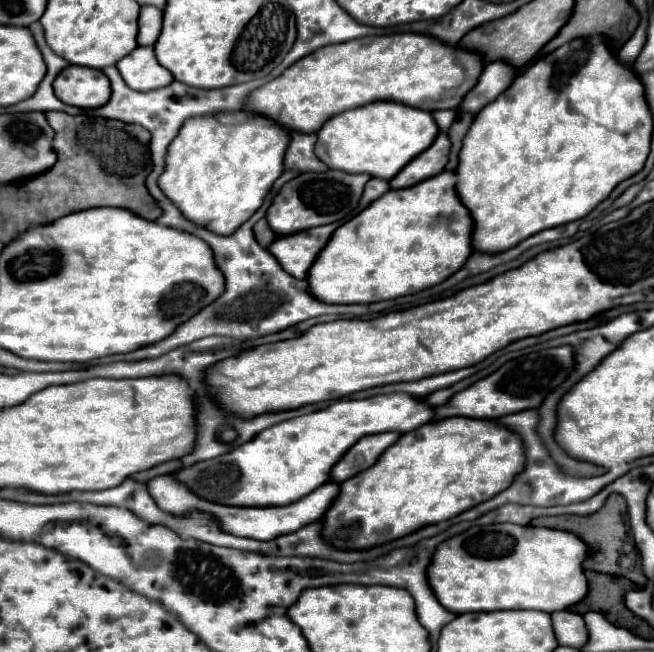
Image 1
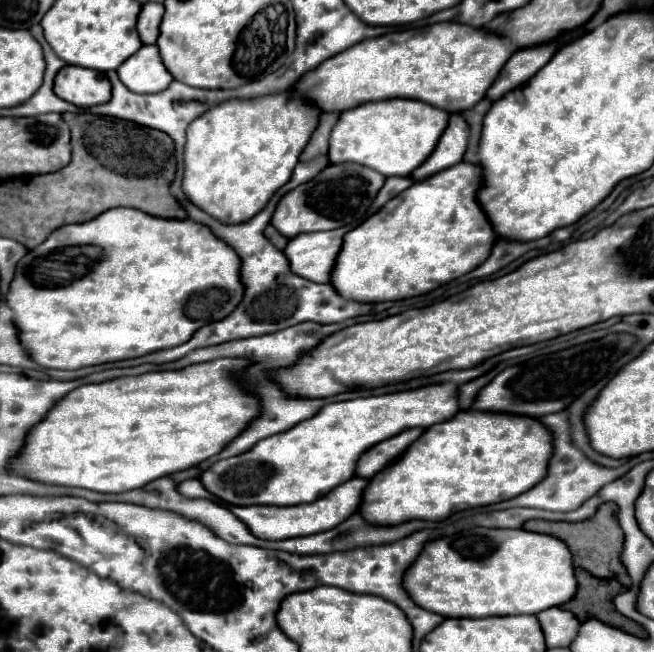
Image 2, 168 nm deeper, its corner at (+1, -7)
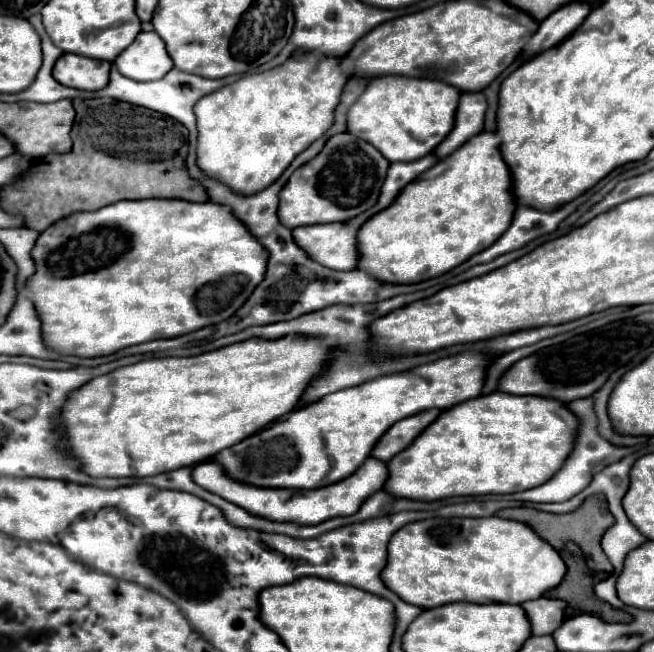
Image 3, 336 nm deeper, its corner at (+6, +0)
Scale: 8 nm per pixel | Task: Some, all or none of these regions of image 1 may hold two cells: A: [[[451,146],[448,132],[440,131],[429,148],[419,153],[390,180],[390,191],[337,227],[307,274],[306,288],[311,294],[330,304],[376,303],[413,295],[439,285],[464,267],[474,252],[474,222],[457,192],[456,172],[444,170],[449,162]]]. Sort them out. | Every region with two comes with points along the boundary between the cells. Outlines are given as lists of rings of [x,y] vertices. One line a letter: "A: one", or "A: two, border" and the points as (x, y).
A: two, border (443, 170), (411, 186), (392, 188)

